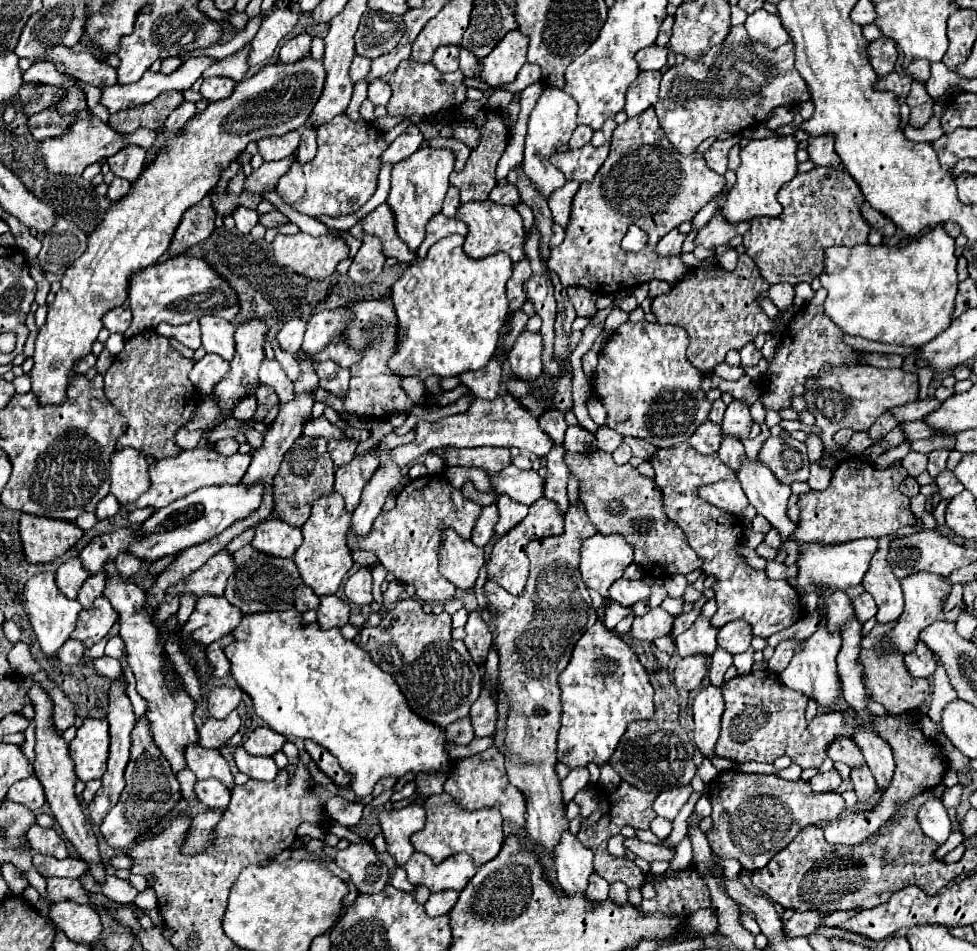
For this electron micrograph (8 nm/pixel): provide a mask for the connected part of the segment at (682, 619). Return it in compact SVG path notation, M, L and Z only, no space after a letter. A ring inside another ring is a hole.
M694 608L694 610L692 610L692 612L688 612L688 614L680 614L680 616L676 616L674 626L672 626L672 636L676 638L678 634L686 632L698 616L700 616L700 608Z

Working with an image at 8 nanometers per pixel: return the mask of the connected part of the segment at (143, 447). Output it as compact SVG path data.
M144 332L126 340L124 350L104 374L104 392L112 406L128 420L126 434L118 440L122 448L136 448L146 458L174 458L182 452L176 444L176 432L196 416L200 398L196 386L188 380L194 360L172 350L168 338L156 332Z

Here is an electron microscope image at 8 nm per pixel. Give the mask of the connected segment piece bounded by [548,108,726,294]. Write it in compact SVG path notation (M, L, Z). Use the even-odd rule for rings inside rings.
M648 108L614 130L604 166L574 196L566 238L550 252L548 268L560 276L566 288L584 286L596 294L630 290L654 278L666 280L672 286L688 274L690 266L680 266L678 258L656 256L654 246L664 234L692 220L722 190L724 182L724 176L708 168L702 154L684 156L676 152L664 136L654 108ZM632 224L648 234L648 246L640 252L624 252L620 248L620 240Z

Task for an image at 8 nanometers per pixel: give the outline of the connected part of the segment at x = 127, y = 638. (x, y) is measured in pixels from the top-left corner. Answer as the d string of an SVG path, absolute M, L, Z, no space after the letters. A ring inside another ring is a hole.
M114 562L106 564L106 574L108 574L108 584L104 588L104 596L112 602L114 610L120 616L120 636L126 644L128 652L128 664L136 676L136 688L142 698L148 700L150 708L146 710L146 718L150 720L150 730L154 736L154 742L162 750L164 758L170 762L172 772L178 774L186 768L184 760L184 748L188 744L198 744L198 730L194 724L194 700L186 694L186 690L172 690L172 680L174 674L170 670L164 670L164 656L162 656L162 646L158 644L158 628L152 624L144 610L144 590L138 588L136 584L118 578Z

